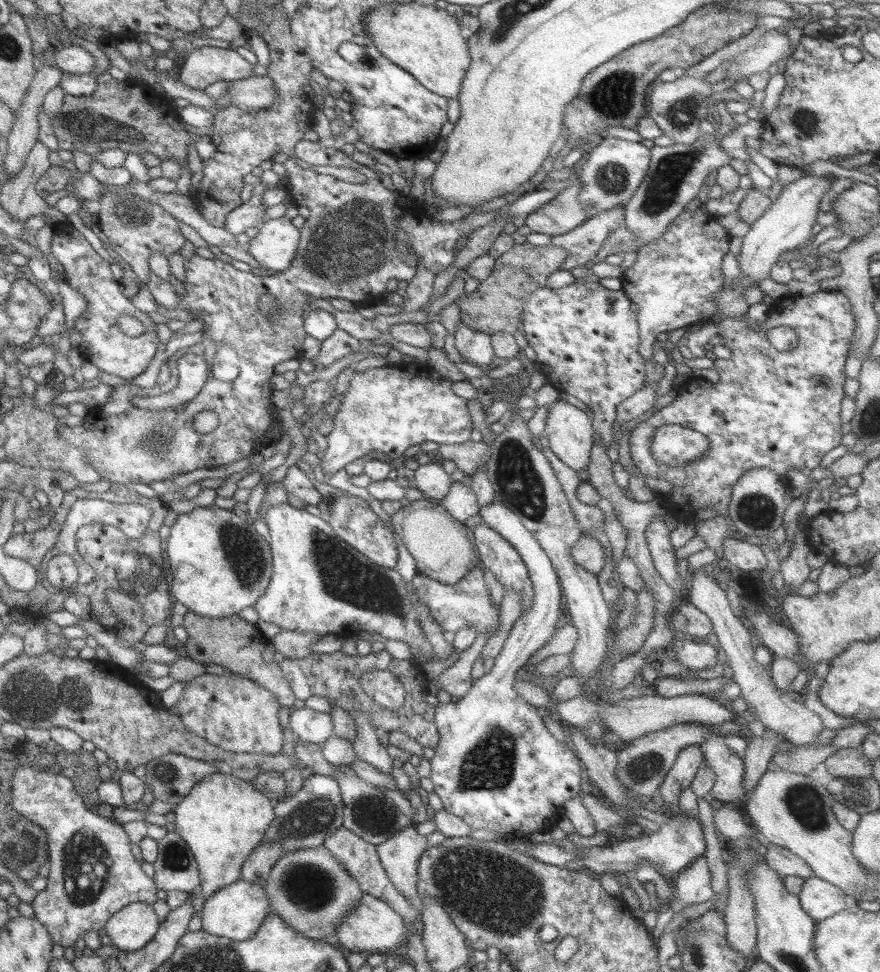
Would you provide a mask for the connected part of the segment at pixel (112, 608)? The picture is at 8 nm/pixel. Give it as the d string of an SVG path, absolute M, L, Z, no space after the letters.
M104 590L105 604L110 614L116 617L117 623L111 628L117 643L124 646L139 645L141 638L147 633L147 626L141 623L141 610L137 602L122 592Z

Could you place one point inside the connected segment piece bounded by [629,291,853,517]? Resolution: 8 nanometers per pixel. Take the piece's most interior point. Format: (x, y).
(775, 409)

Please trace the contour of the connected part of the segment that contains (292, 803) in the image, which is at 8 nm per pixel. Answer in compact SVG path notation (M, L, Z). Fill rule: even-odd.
M312 775L302 782L302 787L285 799L273 801L274 817L265 829L261 843L279 842L282 852L315 848L326 836L342 826L343 803L337 781L333 777Z

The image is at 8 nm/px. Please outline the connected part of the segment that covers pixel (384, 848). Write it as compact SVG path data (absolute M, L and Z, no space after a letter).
M409 825L375 847L389 882L417 912L421 910L421 900L416 892L416 866L427 845L425 837L415 831L415 825Z

